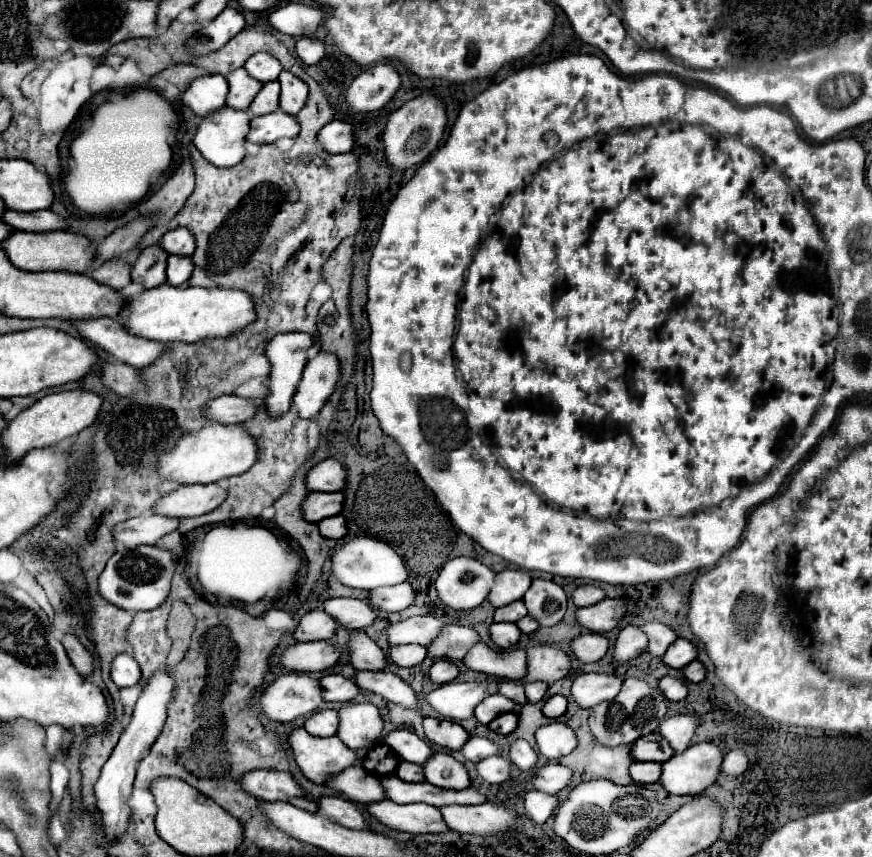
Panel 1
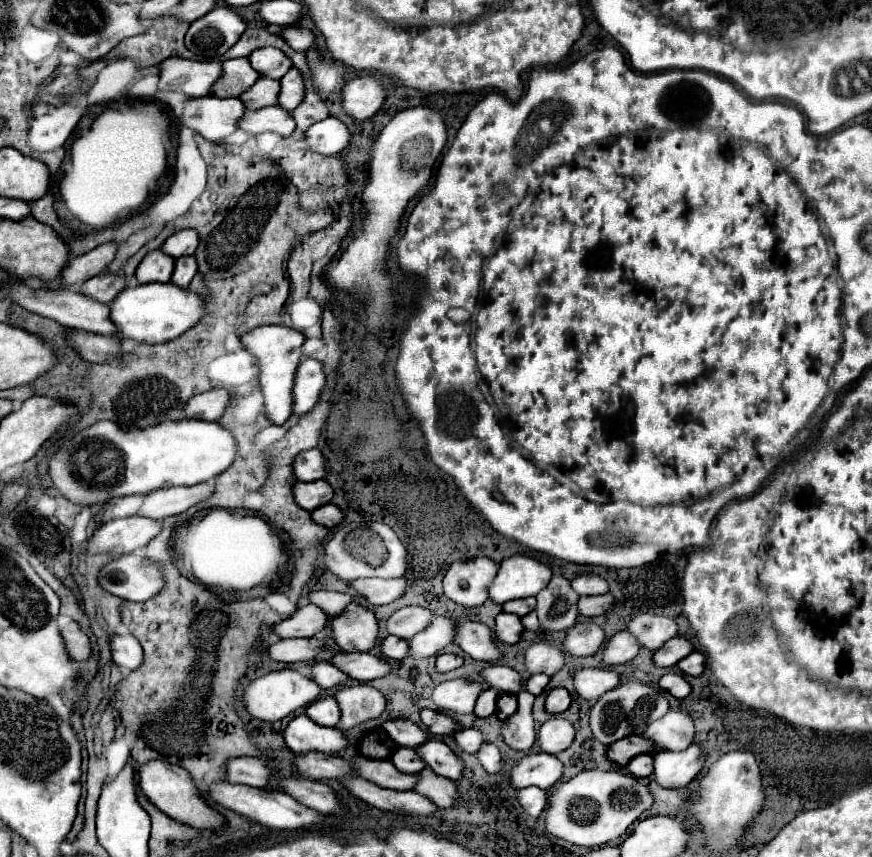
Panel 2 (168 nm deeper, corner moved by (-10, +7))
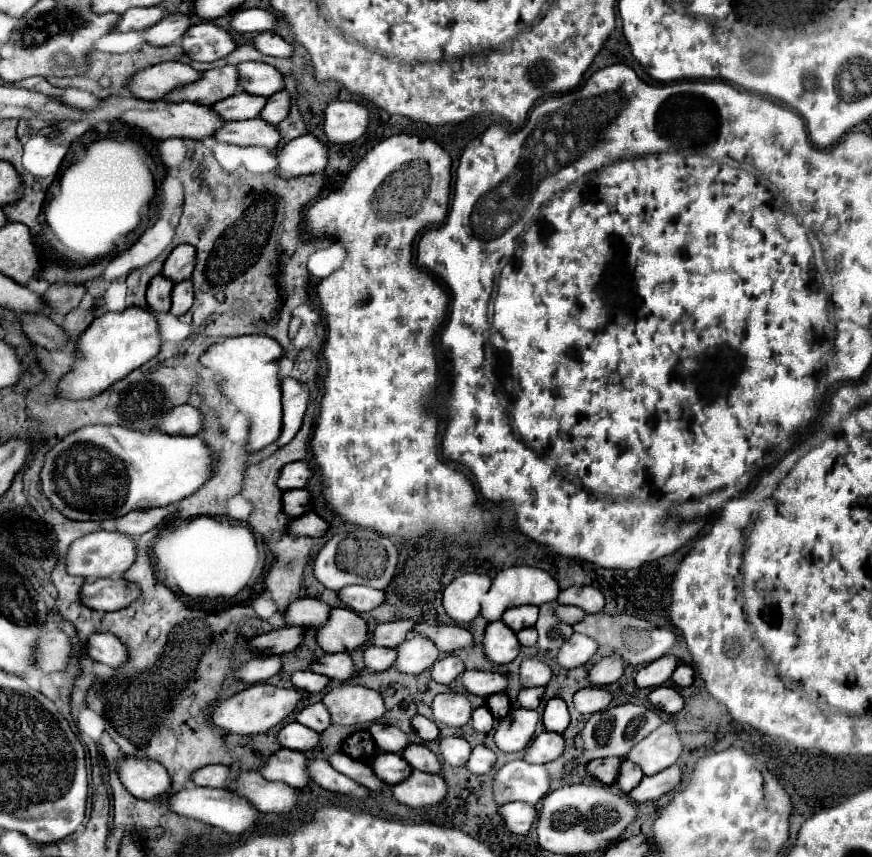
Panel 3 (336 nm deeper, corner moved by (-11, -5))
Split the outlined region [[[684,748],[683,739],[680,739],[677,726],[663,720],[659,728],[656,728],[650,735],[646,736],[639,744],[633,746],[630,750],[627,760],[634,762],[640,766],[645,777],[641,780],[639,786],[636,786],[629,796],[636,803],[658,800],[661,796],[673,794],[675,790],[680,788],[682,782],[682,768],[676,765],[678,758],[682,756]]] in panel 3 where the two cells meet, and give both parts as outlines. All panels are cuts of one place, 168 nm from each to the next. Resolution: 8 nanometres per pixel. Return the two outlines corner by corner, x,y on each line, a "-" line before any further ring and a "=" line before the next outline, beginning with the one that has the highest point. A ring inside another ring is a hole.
663,720
659,728
633,746
627,760
640,766
645,776
652,776
676,765
684,750
683,739
680,739
677,726
=
672,765
661,772
645,776
641,780
639,786
636,786
629,796
636,803
658,800
661,796
673,794
675,790
680,788
682,782
682,768

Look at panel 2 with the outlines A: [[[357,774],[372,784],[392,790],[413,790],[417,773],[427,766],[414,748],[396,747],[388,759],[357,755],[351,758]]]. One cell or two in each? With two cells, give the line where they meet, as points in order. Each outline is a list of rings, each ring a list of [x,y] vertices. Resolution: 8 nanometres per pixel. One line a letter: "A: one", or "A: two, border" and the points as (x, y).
A: two, border (389, 758), (399, 770), (415, 775)

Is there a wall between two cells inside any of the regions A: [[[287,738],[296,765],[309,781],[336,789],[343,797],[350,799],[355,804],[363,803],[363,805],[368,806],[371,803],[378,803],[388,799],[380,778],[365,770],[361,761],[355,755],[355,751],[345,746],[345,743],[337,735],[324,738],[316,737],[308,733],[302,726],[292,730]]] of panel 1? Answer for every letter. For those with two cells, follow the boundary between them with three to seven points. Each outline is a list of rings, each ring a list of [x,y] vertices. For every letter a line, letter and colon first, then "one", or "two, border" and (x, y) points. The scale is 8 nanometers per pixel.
A: two, border (360, 764), (345, 768), (335, 774), (326, 784)

